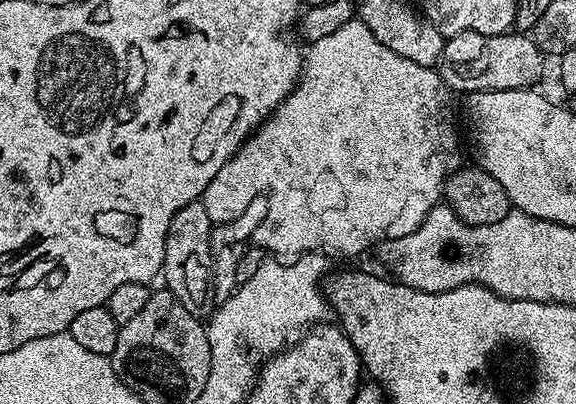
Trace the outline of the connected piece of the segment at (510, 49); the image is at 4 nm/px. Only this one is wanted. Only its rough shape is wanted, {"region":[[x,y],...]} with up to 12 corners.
{"region":[[531,35],[445,39],[453,93],[532,88],[546,57]]}

